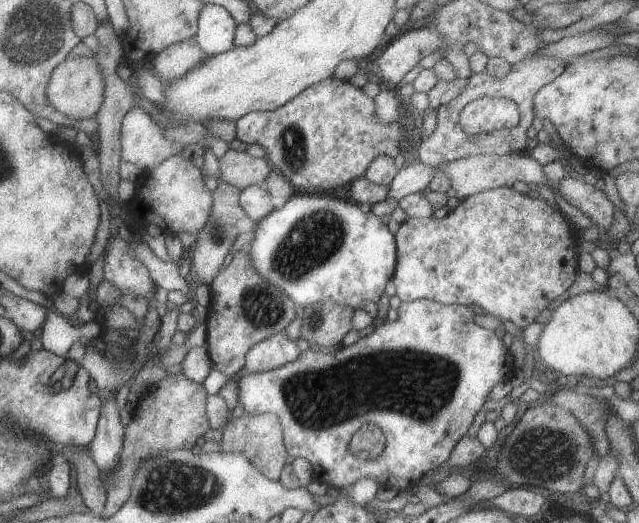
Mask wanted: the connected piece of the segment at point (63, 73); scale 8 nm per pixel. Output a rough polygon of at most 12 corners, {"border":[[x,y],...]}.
{"border":[[95,55],[66,58],[45,95],[73,119],[94,117],[104,81]]}

